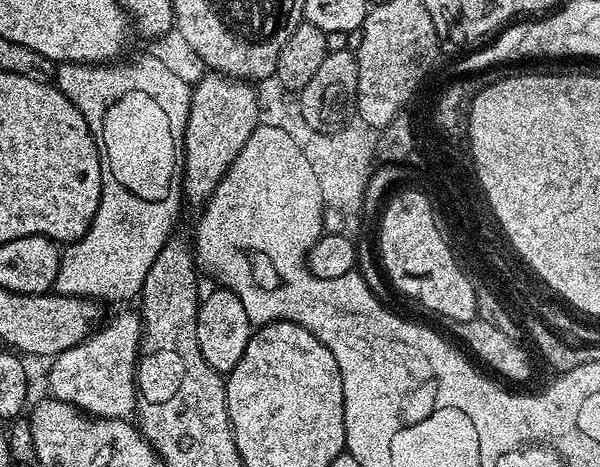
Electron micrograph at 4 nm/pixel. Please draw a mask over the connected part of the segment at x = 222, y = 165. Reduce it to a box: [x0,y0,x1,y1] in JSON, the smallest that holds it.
[183,73,261,201]

